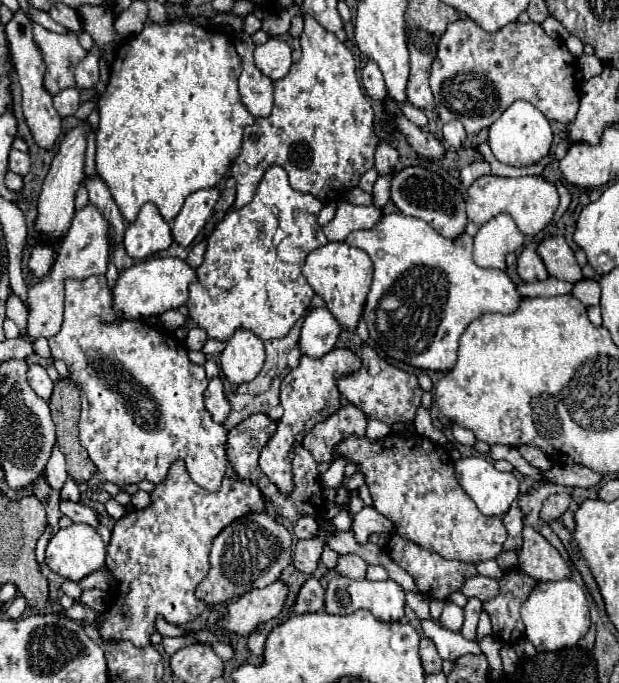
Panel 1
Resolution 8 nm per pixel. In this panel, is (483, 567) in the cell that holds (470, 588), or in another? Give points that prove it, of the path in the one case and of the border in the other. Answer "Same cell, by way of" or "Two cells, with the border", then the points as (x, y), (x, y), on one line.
Two cells, with the border (478, 575), (485, 575), (500, 580)

